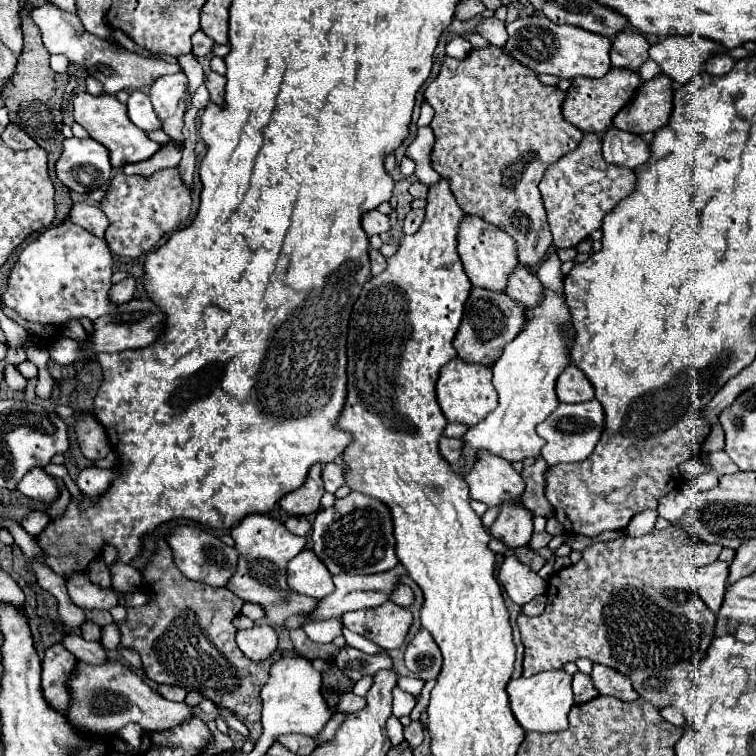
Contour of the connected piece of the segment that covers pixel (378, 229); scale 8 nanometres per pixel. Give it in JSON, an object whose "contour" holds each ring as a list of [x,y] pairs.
{"contour":[[[368,211],[362,215],[362,227],[368,235],[380,235],[390,229],[390,219],[388,215],[382,215],[380,211]]]}

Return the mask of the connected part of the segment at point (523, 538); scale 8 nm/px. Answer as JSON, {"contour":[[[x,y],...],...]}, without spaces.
{"contour":[[[520,503],[520,505],[504,505],[500,509],[498,519],[490,527],[492,537],[502,539],[510,549],[528,545],[532,537],[532,513]]]}

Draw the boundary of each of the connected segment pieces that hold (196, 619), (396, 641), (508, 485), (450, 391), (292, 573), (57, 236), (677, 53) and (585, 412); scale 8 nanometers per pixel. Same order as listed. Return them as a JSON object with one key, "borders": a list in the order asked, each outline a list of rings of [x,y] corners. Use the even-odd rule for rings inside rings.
{"borders":[[[[164,541],[158,543],[158,553],[142,575],[144,583],[152,585],[152,601],[146,607],[128,609],[128,621],[120,631],[122,645],[140,653],[144,675],[158,685],[184,685],[186,691],[198,691],[244,721],[260,721],[260,689],[278,659],[256,663],[238,649],[232,619],[240,613],[244,601],[228,589],[214,589],[184,577]]],[[[392,601],[378,605],[376,609],[348,611],[342,615],[342,625],[354,633],[364,635],[378,647],[390,651],[398,649],[406,639],[406,633],[412,623],[412,613],[398,607]]],[[[480,453],[464,481],[470,487],[470,497],[488,507],[498,507],[502,501],[518,501],[524,491],[520,473],[502,457],[492,457],[492,453]]],[[[458,357],[448,361],[440,369],[440,377],[436,383],[438,405],[440,405],[442,413],[446,415],[446,419],[472,427],[472,425],[480,423],[488,413],[492,413],[496,409],[498,397],[496,397],[496,391],[494,391],[490,379],[492,379],[492,371],[486,365],[466,363],[466,361],[460,361]]],[[[304,549],[288,563],[288,587],[290,593],[324,599],[332,593],[334,583],[328,569],[324,569],[324,563],[314,555],[314,551]]],[[[62,221],[56,227],[44,229],[36,241],[28,243],[14,265],[8,289],[2,303],[12,307],[26,321],[58,327],[68,319],[88,317],[90,321],[108,315],[116,305],[110,303],[108,291],[112,287],[112,253],[104,239]]],[[[696,35],[666,37],[650,47],[650,57],[662,67],[662,73],[680,85],[688,83],[696,73],[700,73],[704,61],[708,61],[712,53],[728,53],[728,57],[736,61],[752,56],[751,51],[743,46],[728,51],[720,43]]],[[[592,399],[588,403],[574,403],[574,405],[560,403],[556,407],[556,411],[550,413],[546,417],[546,421],[542,421],[536,427],[536,433],[546,441],[540,455],[546,459],[548,465],[584,461],[594,451],[594,445],[600,439],[602,429],[604,429],[604,411],[596,399]]]]}

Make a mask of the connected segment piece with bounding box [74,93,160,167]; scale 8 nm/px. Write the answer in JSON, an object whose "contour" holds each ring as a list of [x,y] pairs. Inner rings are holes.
{"contour":[[[78,93],[74,97],[74,119],[76,119],[76,123],[80,123],[88,131],[88,135],[92,139],[96,139],[104,147],[108,147],[112,167],[122,167],[126,163],[144,161],[160,149],[158,143],[150,141],[146,137],[146,133],[130,121],[130,117],[126,113],[126,105],[120,103],[114,95],[104,93],[100,97],[96,97],[96,95],[90,95],[90,93]]]}

